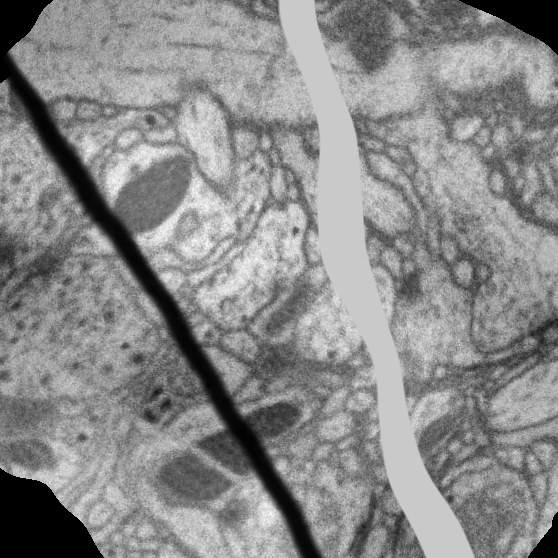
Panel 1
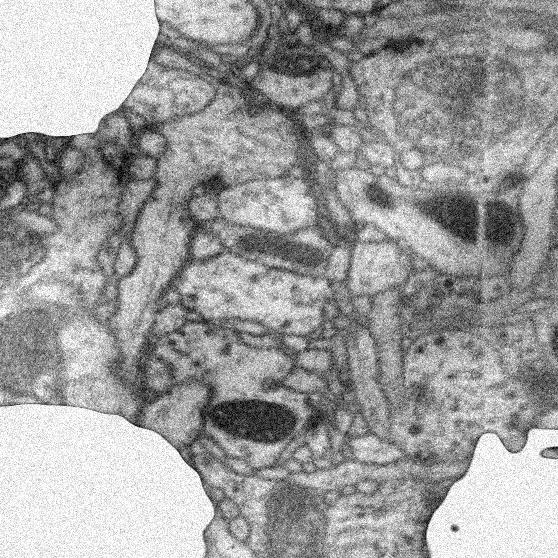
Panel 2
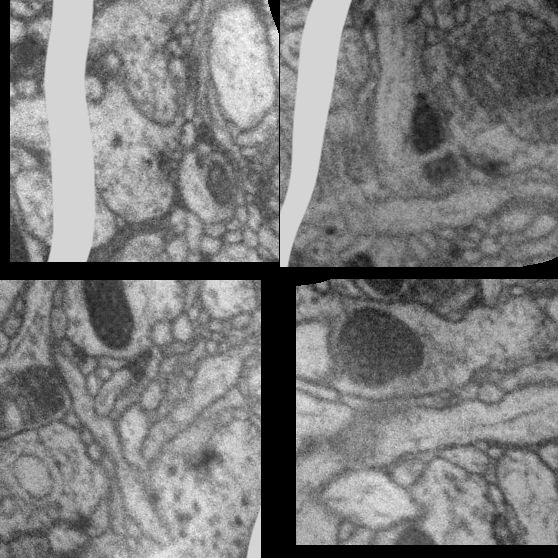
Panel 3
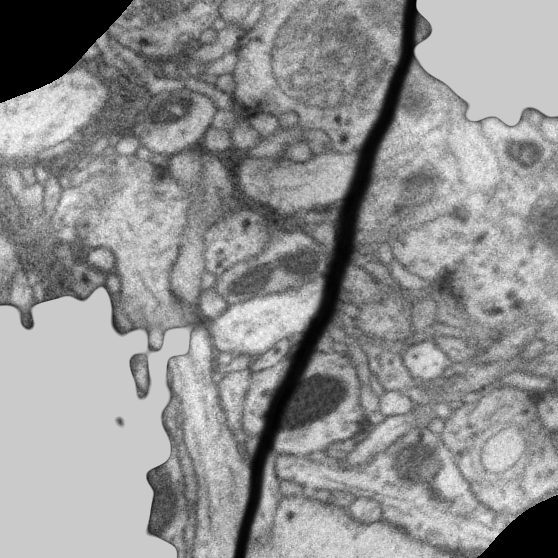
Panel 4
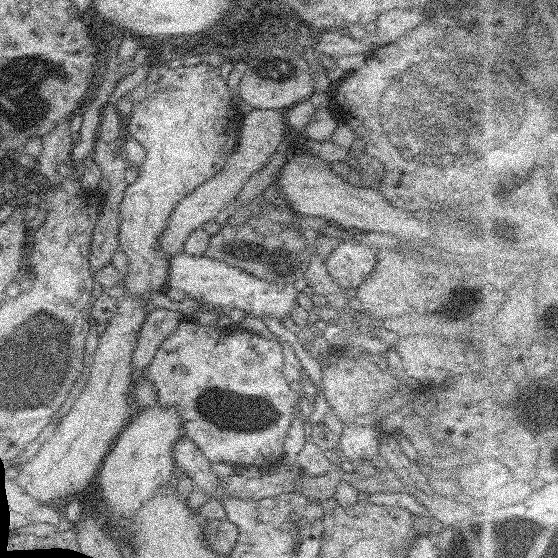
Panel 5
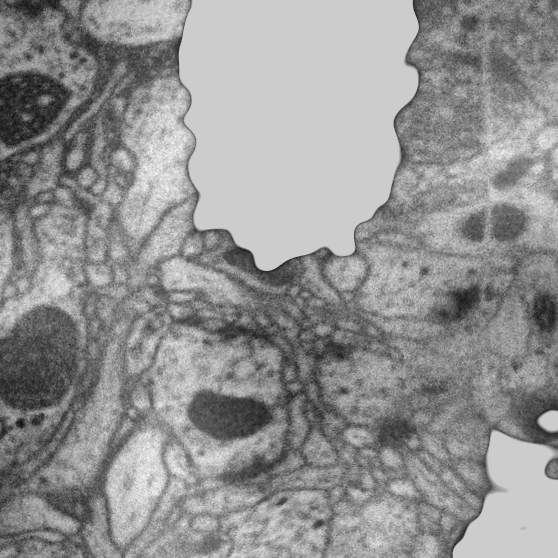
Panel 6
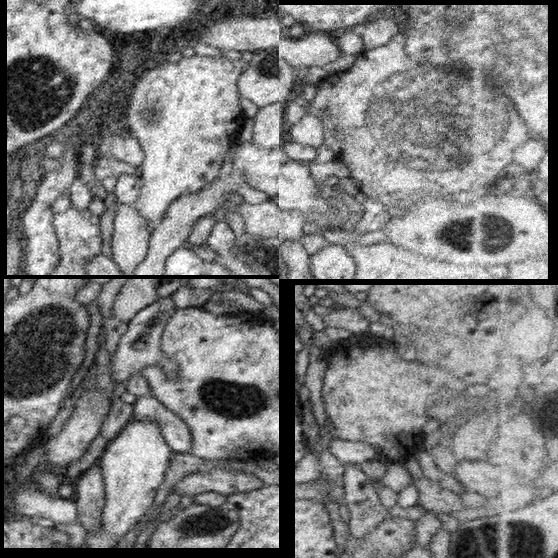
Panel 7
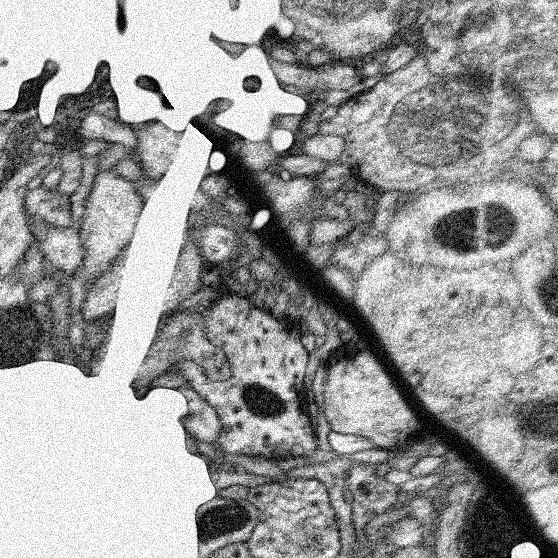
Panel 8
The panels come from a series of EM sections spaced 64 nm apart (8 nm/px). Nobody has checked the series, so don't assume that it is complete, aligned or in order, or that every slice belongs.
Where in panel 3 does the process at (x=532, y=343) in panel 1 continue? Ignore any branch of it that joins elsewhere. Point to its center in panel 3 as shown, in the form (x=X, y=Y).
(x=122, y=153)

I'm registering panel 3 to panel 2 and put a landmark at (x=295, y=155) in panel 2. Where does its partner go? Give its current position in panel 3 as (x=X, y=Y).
(x=138, y=216)

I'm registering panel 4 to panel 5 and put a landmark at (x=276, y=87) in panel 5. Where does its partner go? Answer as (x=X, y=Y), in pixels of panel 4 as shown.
(x=177, y=127)

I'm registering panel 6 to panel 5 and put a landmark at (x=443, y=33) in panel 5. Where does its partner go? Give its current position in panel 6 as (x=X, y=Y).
(x=441, y=30)

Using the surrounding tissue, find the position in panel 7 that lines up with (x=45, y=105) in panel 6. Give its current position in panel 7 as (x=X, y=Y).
(x=56, y=88)

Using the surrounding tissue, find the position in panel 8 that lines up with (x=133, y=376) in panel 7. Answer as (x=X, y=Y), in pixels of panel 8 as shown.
(x=169, y=370)

